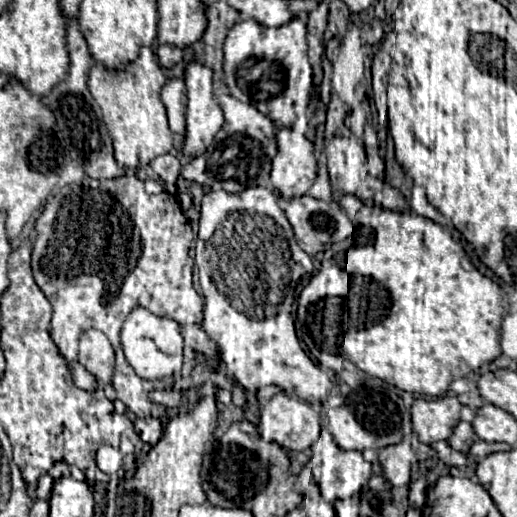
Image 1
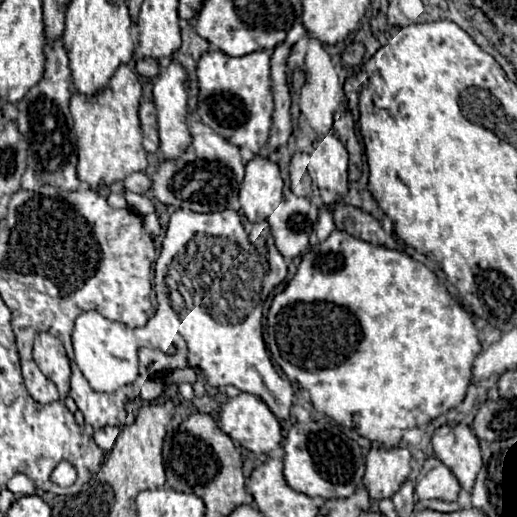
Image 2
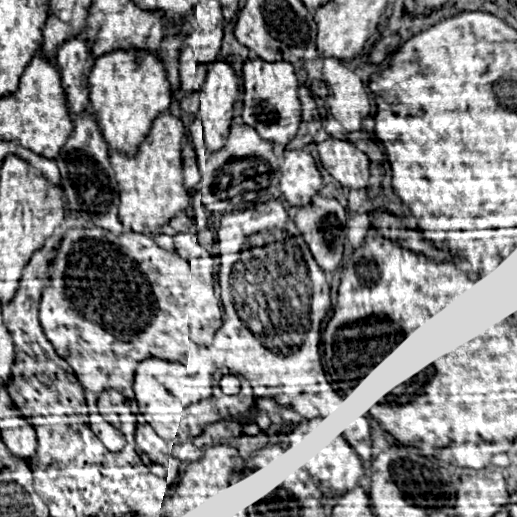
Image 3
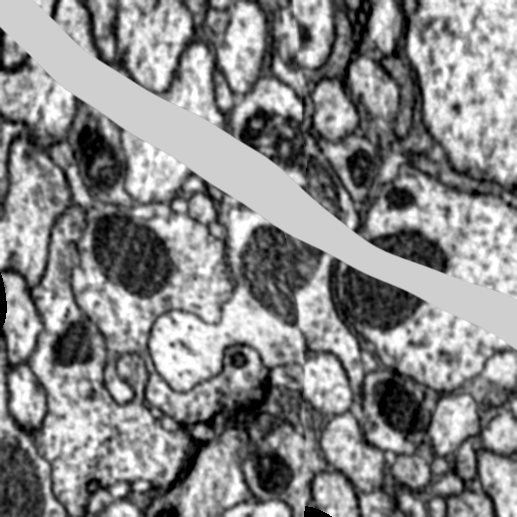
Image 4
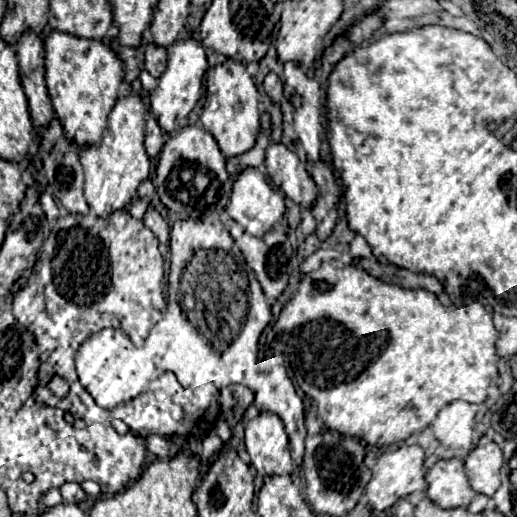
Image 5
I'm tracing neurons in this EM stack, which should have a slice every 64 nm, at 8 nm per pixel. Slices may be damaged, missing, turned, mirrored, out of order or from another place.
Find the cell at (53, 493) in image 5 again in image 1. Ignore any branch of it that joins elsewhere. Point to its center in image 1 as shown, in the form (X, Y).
(44, 488)

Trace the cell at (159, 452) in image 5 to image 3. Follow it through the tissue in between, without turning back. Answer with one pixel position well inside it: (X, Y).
(186, 452)

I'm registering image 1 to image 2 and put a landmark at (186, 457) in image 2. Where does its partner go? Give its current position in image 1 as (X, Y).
(230, 471)

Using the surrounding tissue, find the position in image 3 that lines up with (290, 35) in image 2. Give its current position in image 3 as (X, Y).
(308, 48)

